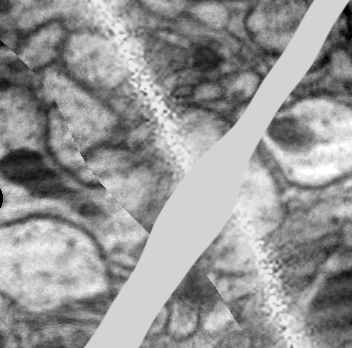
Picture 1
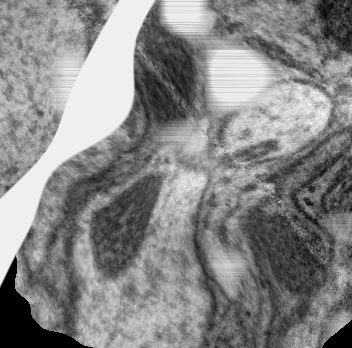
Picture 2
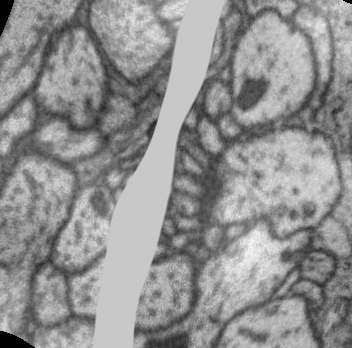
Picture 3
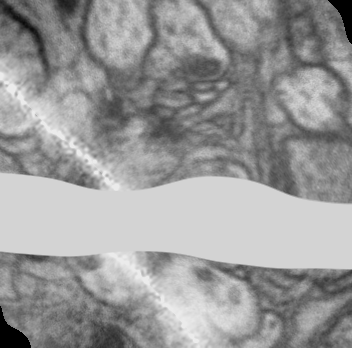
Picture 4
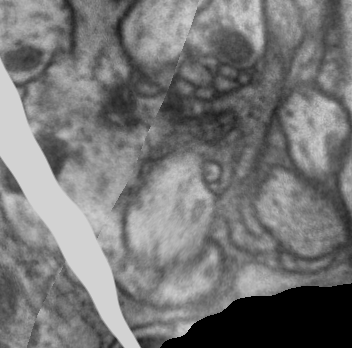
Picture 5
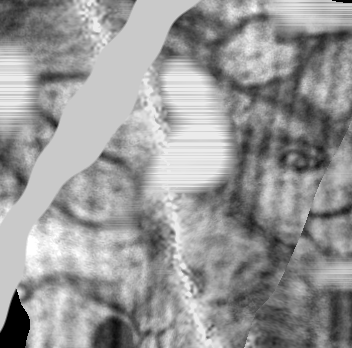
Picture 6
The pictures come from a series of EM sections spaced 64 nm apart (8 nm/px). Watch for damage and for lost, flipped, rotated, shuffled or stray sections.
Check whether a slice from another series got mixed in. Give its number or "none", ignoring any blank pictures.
2

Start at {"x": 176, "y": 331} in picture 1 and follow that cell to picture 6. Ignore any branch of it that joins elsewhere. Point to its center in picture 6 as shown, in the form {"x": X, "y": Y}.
{"x": 169, "y": 343}

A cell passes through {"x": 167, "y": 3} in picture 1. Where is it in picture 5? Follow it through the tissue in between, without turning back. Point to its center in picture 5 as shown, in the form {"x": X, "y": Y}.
{"x": 306, "y": 62}

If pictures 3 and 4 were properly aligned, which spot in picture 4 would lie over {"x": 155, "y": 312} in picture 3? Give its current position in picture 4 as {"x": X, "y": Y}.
{"x": 104, "y": 15}

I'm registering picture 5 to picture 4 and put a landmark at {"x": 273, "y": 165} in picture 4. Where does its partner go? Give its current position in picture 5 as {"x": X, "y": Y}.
{"x": 248, "y": 175}

